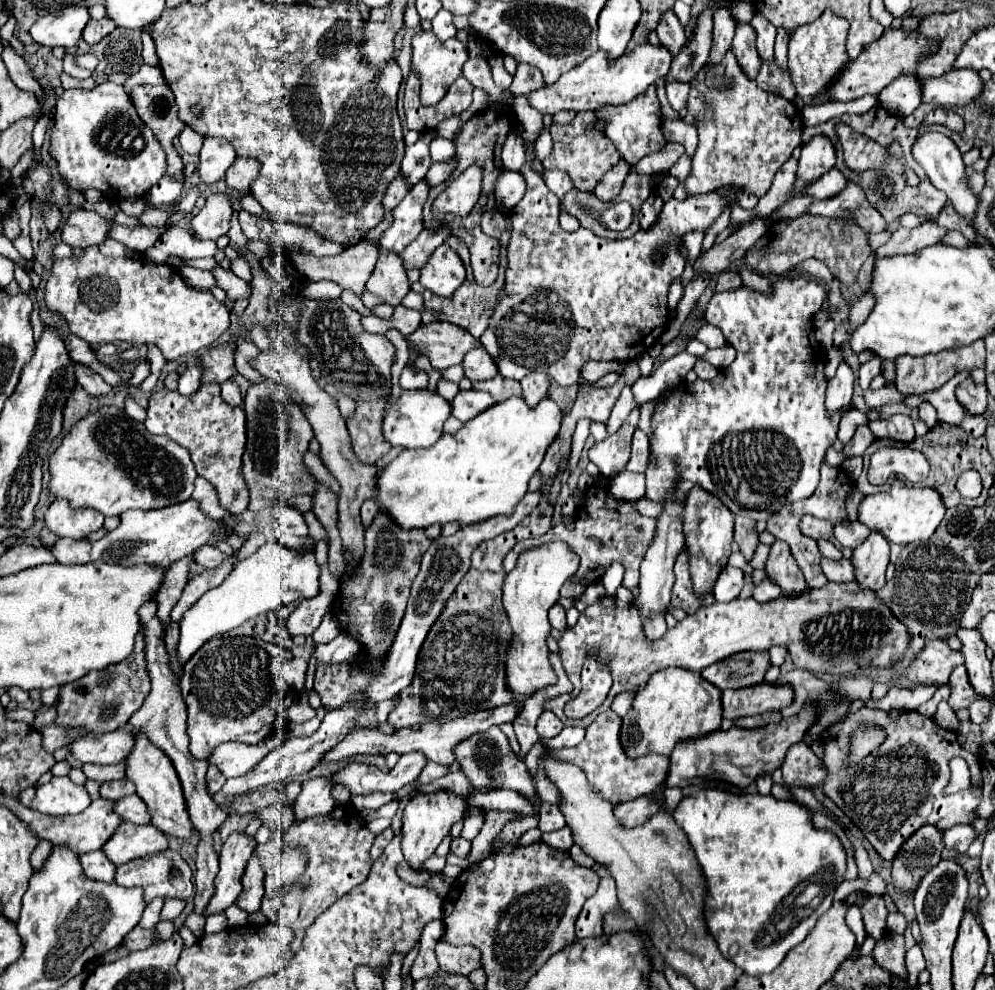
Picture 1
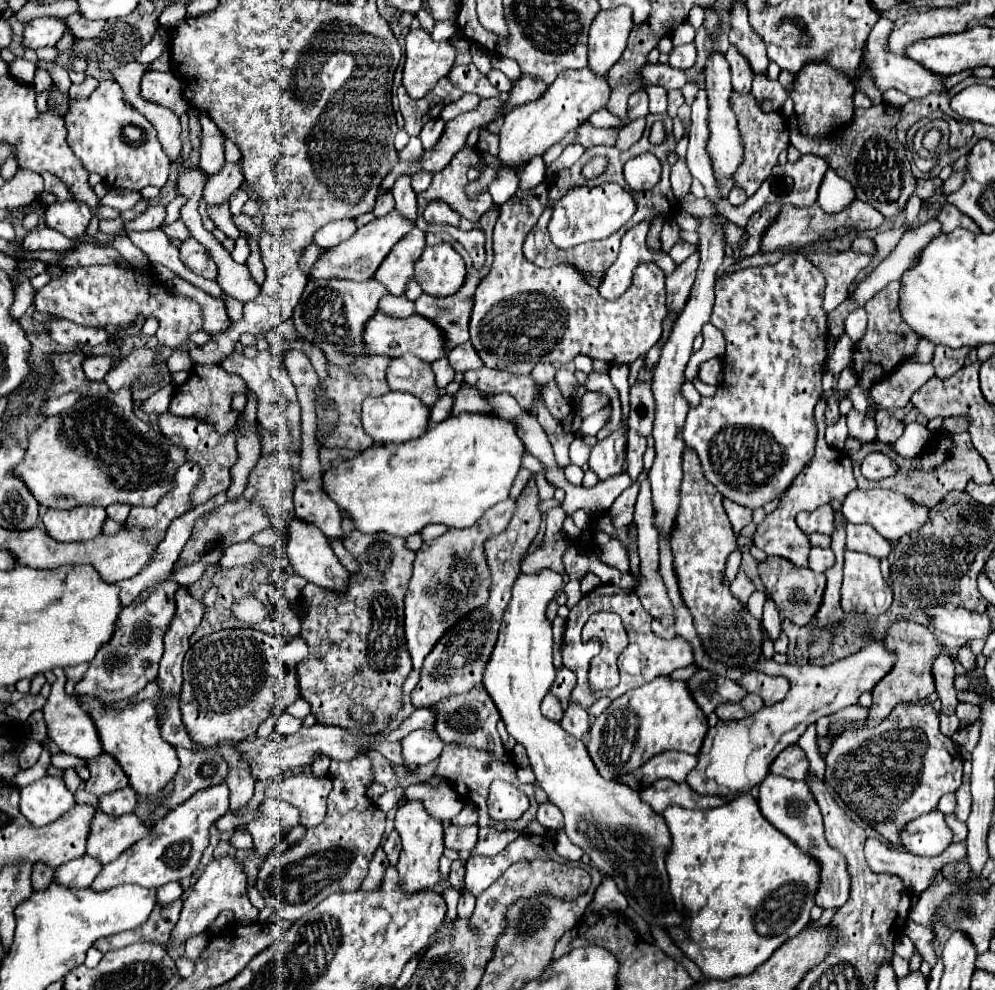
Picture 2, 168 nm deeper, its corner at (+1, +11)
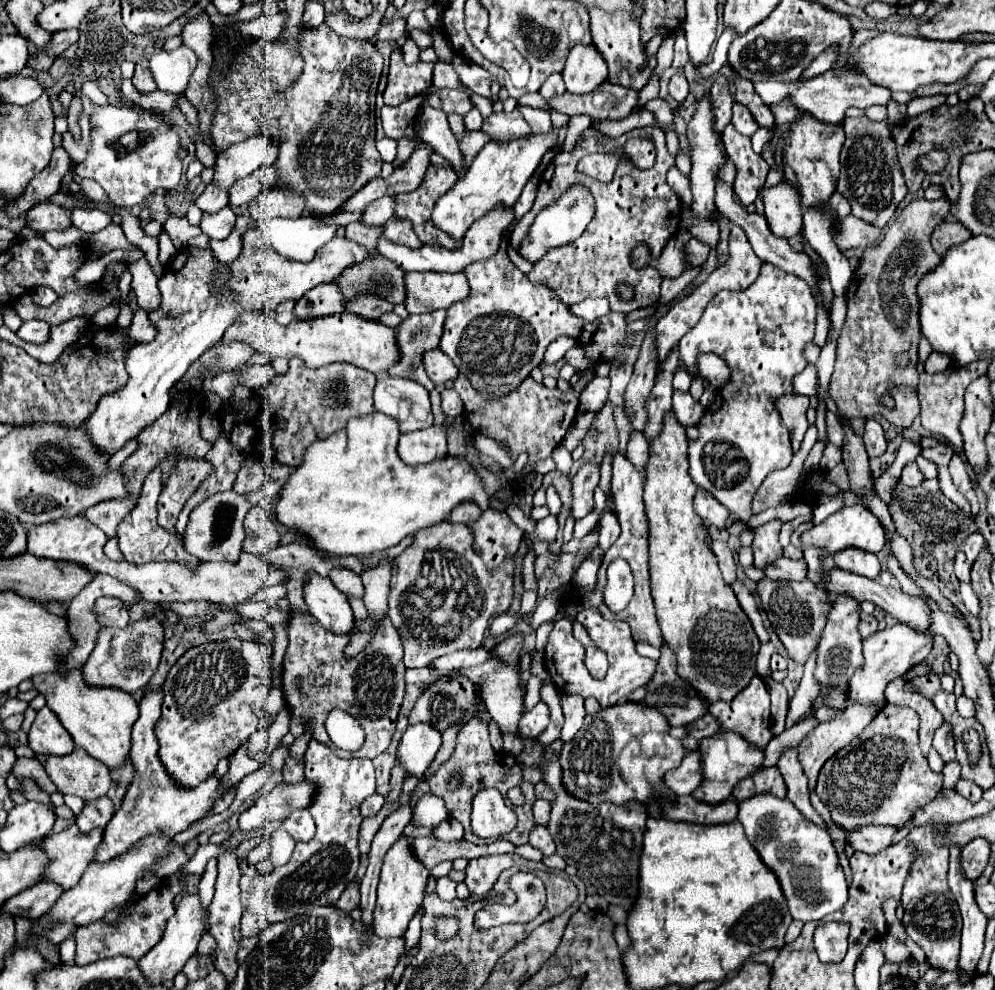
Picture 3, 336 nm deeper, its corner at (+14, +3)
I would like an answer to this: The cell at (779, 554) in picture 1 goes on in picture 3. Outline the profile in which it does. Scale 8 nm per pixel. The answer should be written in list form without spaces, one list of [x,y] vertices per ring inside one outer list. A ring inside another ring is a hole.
[[[762,578],[758,582],[758,594],[760,594],[760,600],[762,600],[762,608],[768,616],[768,620],[772,622],[774,632],[778,634],[778,638],[786,646],[788,656],[792,660],[804,664],[808,660],[810,652],[816,648],[820,632],[826,624],[826,614],[830,610],[828,596],[822,588],[814,586],[810,580],[792,582],[792,592],[782,592],[780,588],[784,588],[782,582],[774,582],[774,580],[768,580],[768,578]]]

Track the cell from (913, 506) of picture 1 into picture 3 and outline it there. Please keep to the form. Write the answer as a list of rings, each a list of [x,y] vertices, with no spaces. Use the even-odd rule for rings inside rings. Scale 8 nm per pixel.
[[[856,504],[856,506],[844,506],[836,514],[828,516],[822,524],[812,526],[802,536],[802,540],[806,544],[812,544],[812,546],[824,546],[824,548],[828,548],[830,554],[834,554],[834,552],[838,552],[840,548],[846,548],[846,546],[854,546],[854,548],[878,554],[886,546],[888,534],[884,530],[884,526],[880,524],[880,520],[870,512],[870,508],[866,508],[864,504]]]

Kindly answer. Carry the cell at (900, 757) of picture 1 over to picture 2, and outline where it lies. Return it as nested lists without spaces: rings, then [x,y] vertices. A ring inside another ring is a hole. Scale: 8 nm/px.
[[[899,704],[877,728],[837,736],[825,758],[825,780],[849,810],[897,844],[899,830],[909,820],[935,810],[943,794],[961,786],[963,762],[953,746],[941,734],[939,712],[931,704]]]

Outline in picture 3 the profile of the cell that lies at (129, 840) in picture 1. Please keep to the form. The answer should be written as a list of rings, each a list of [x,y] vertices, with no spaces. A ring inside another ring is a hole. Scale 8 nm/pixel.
[[[76,824],[64,828],[58,834],[46,836],[42,848],[50,856],[50,866],[44,878],[54,880],[66,890],[78,884],[80,876],[94,860],[102,838],[104,838],[102,828],[94,828],[90,834],[82,834]]]

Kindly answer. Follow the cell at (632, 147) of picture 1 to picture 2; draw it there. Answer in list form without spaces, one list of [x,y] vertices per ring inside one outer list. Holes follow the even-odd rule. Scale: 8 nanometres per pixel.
[[[639,90],[629,96],[629,120],[649,114],[649,96],[645,90]]]

